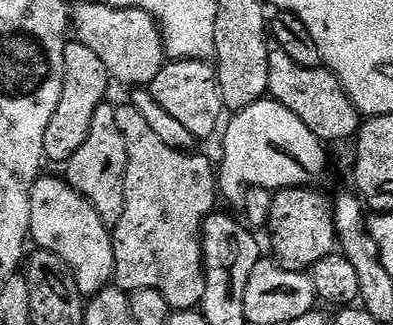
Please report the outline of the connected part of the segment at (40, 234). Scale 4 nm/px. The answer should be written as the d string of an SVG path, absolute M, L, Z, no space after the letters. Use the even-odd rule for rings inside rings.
M38 177L30 193L30 238L33 245L39 250L60 256L60 260L68 264L82 295L99 294L114 280L114 239L111 227L100 220L93 204L80 192L73 190L65 177L46 177Z

